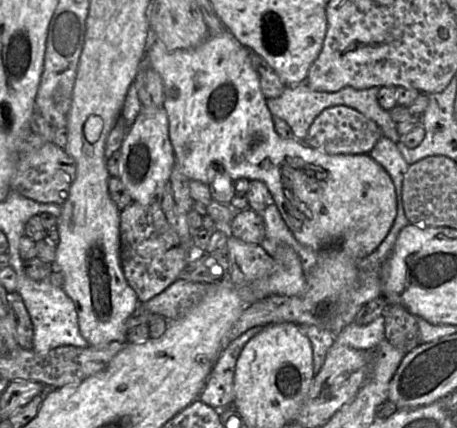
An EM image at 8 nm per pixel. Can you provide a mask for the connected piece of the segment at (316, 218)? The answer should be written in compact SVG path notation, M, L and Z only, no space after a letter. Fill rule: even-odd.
M225 32L220 35L210 35L209 38L199 46L184 50L168 50L162 42L155 41L147 48L146 56L149 58L153 68L157 71L163 81L164 109L168 118L170 142L173 147L175 160L180 166L181 172L189 180L200 181L209 185L210 180L207 173L208 170L213 168L217 172L222 171L224 174L227 174L232 181L240 178L262 181L267 186L275 205L294 237L303 246L316 252L327 247L337 247L352 258L362 259L376 250L383 242L391 229L396 216L396 194L393 182L388 173L369 155L329 155L319 152L307 145L301 145L294 140L281 138L274 130L273 116L267 108L266 98L261 92L259 79L252 67L249 52L230 32Z

